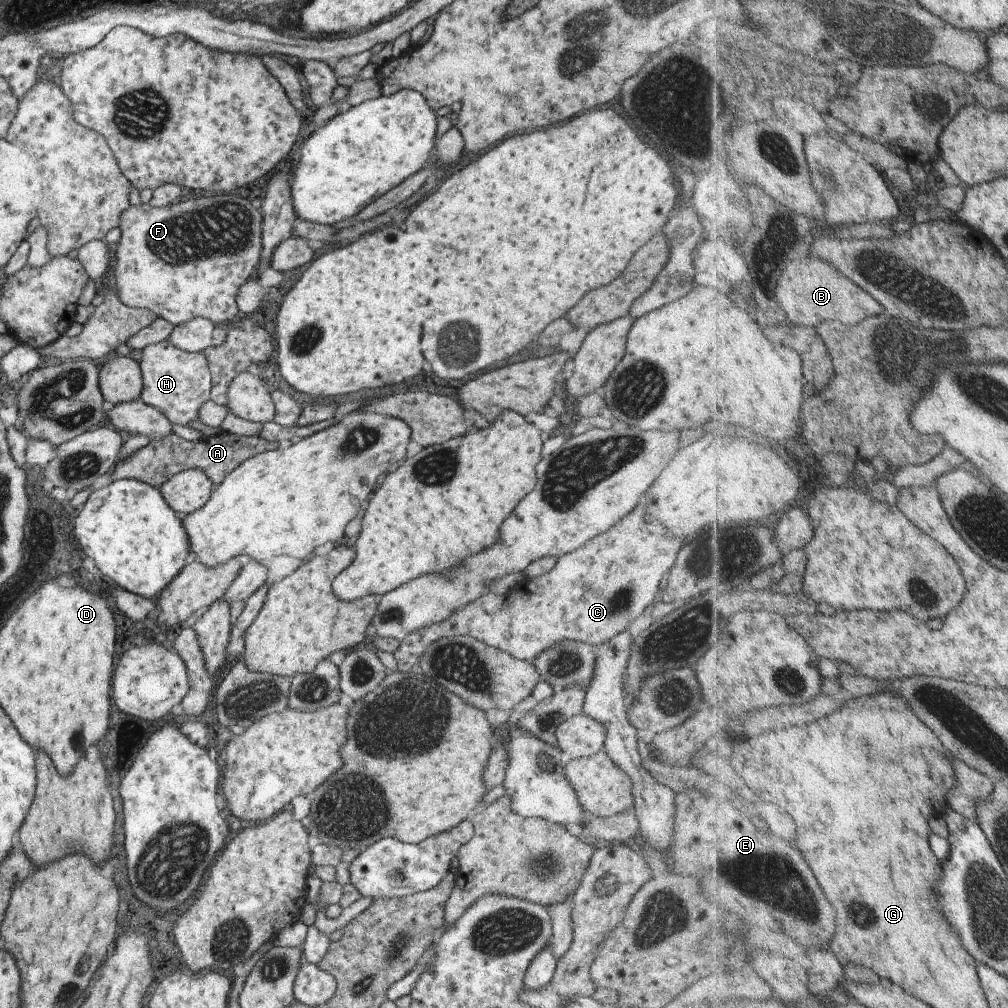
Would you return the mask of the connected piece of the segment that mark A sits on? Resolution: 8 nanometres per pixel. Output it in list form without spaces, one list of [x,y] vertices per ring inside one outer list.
[[[219,429],[206,433],[202,439],[195,442],[185,441],[171,432],[164,439],[149,441],[147,445],[135,450],[126,458],[120,458],[109,473],[112,481],[132,478],[159,488],[170,476],[179,471],[199,469],[209,477],[215,487],[225,478],[226,474],[229,474],[246,458],[273,449],[277,449],[277,441],[236,435]]]

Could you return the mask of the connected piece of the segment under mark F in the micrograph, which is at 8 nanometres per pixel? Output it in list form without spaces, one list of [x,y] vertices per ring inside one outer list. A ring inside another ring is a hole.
[[[219,194],[219,196],[207,196],[207,198],[189,198],[189,200],[181,200],[177,204],[167,204],[167,206],[162,207],[151,206],[148,202],[129,205],[119,217],[118,228],[120,237],[117,247],[113,248],[114,258],[106,278],[118,299],[124,305],[135,307],[136,309],[147,309],[156,317],[161,317],[173,325],[178,325],[197,317],[205,317],[217,326],[227,326],[231,318],[237,314],[238,308],[235,305],[236,292],[248,279],[248,276],[253,274],[262,249],[260,211],[255,209],[249,203],[249,200],[243,200],[243,198],[231,196],[231,194]]]

